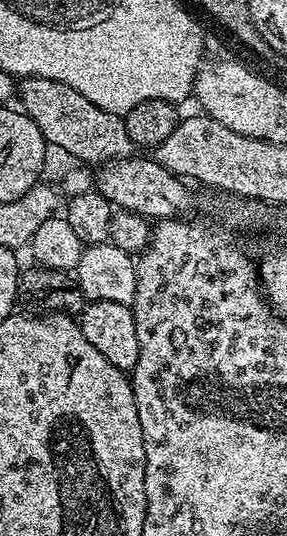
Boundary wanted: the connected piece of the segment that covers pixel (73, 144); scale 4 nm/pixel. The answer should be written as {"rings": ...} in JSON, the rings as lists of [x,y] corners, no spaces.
{"rings":[[[27,76],[17,85],[16,92],[20,100],[22,96],[21,111],[40,126],[40,134],[44,134],[46,143],[59,145],[67,157],[91,166],[101,166],[111,160],[127,160],[135,155],[136,145],[132,138],[128,138],[125,119],[108,110],[100,110],[100,106],[88,102],[80,90],[72,90],[72,86],[52,78]]]}

